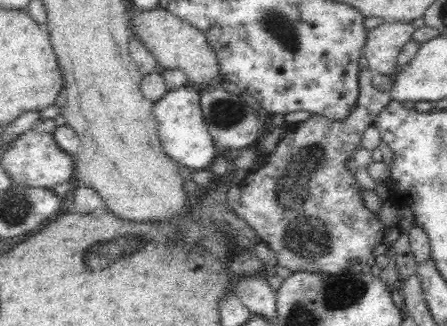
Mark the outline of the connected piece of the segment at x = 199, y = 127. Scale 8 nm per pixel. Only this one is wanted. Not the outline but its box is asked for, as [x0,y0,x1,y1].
[153,85,218,170]

